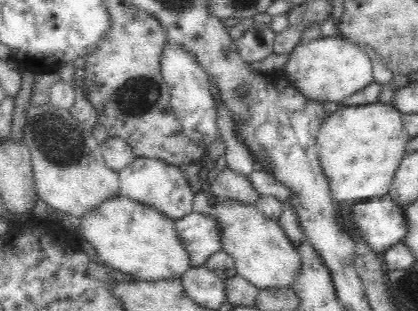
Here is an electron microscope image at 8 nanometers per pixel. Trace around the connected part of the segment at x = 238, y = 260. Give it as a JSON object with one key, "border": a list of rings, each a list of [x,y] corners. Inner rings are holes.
{"border":[[[208,190],[198,191],[193,196],[193,211],[214,218],[221,227],[222,250],[235,260],[237,275],[247,280],[258,290],[292,289],[296,276],[300,274],[300,253],[286,236],[280,224],[266,218],[255,206],[241,202],[226,202],[212,196]]]}

